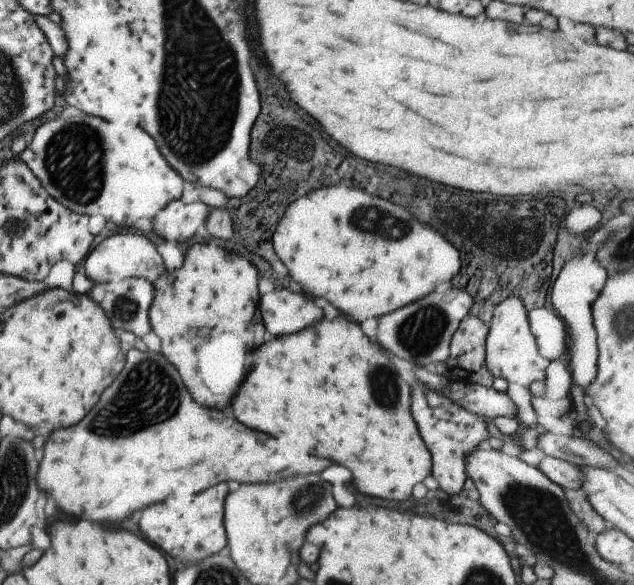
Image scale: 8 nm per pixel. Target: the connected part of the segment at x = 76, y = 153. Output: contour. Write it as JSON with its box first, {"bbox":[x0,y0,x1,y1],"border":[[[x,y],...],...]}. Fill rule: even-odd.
{"bbox":[20,111,184,227],"border":[[[78,111],[75,117],[57,116],[42,123],[20,158],[38,178],[46,193],[80,215],[100,215],[120,227],[132,227],[140,219],[151,219],[170,201],[180,200],[184,180],[168,165],[157,143],[132,121],[117,122]]]}

